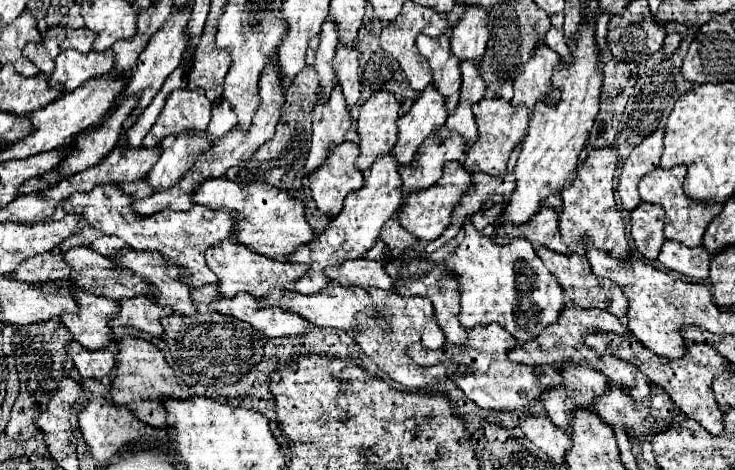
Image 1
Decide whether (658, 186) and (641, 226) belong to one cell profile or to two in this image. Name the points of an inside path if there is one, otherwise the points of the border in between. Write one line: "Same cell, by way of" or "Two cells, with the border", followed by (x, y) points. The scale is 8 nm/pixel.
Two cells, with the border (642, 202), (658, 204), (664, 208), (665, 223), (663, 228), (663, 234), (667, 240)

